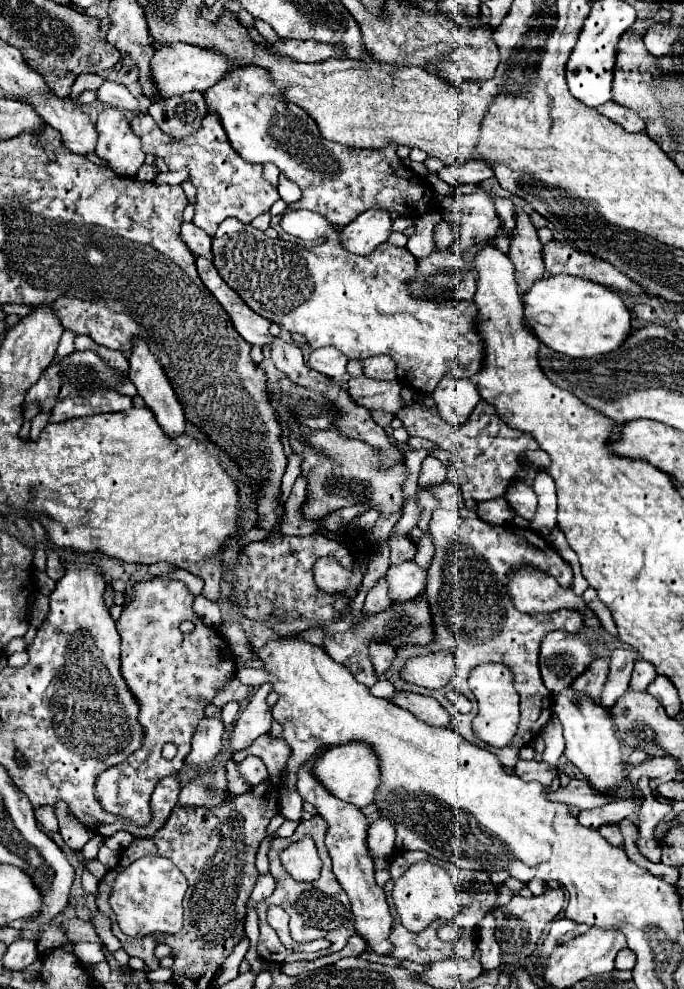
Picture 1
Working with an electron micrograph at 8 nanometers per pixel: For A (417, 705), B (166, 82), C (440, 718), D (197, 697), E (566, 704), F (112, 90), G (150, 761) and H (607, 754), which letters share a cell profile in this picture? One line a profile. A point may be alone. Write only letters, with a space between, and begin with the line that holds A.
A C
B
D G
E H
F

